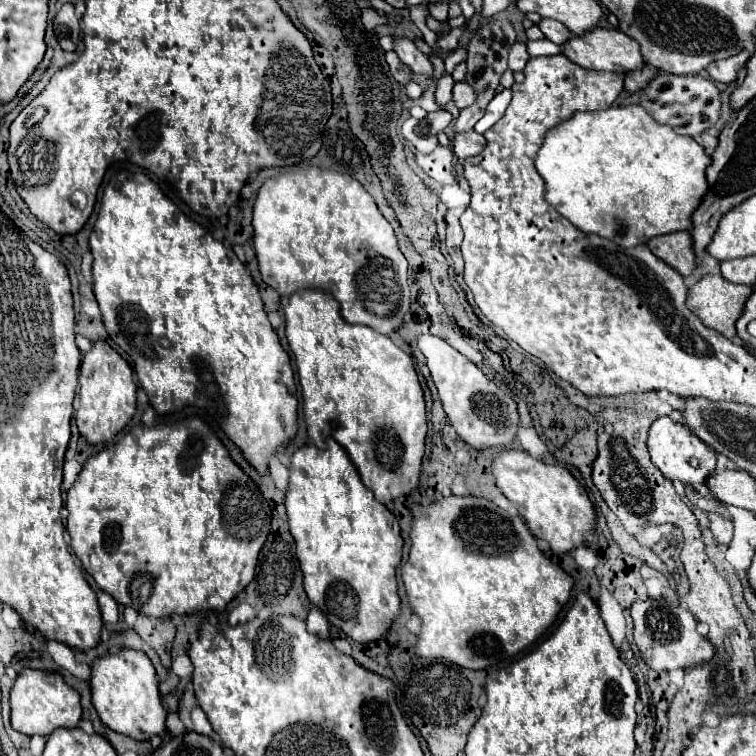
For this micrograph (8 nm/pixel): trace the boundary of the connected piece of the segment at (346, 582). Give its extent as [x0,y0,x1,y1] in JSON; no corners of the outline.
[285,438,403,642]

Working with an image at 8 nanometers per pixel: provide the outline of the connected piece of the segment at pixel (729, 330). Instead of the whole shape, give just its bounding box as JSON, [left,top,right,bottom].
[687,274,751,338]

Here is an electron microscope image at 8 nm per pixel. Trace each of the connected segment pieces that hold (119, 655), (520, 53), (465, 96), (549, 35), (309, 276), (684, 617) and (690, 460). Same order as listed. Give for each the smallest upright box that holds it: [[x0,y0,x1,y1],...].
[[89,648,167,740],[507,44,529,72],[453,82,475,110],[539,20,573,46],[253,166,409,334],[631,600,715,670],[647,416,715,486]]

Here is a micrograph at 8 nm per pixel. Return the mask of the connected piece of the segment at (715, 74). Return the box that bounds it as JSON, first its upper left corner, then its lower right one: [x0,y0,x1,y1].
[707,50,751,82]

